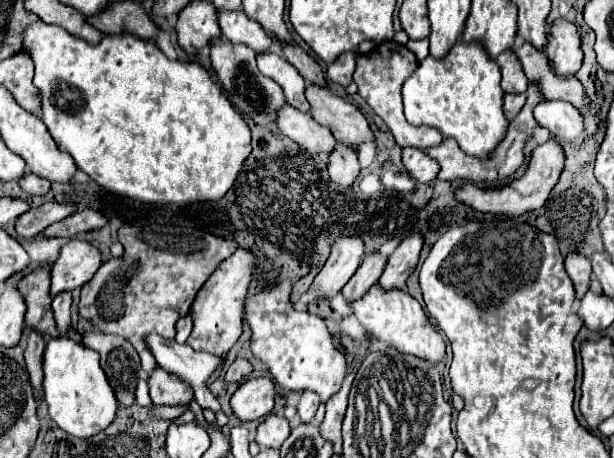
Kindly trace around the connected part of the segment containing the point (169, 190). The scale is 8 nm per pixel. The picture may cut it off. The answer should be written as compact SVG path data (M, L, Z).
M37 20L23 30L23 52L27 52L31 56L33 66L35 66L33 84L41 92L41 120L45 122L47 130L57 140L59 148L73 156L77 168L81 168L91 180L95 180L99 186L103 186L109 192L115 192L115 194L121 194L121 196L127 196L127 198L133 198L139 202L147 202L147 204L181 206L181 204L189 204L195 200L215 202L215 200L223 198L223 194L227 194L227 190L233 186L243 162L251 154L249 126L247 126L243 114L231 104L231 100L227 98L227 92L221 88L221 84L211 76L211 72L205 66L201 66L199 62L169 60L157 48L157 44L153 40L141 40L141 38L135 38L133 34L105 34L99 44L91 46L83 38L69 34L67 30L63 30L59 26L51 26L51 24L45 24L43 20Z

